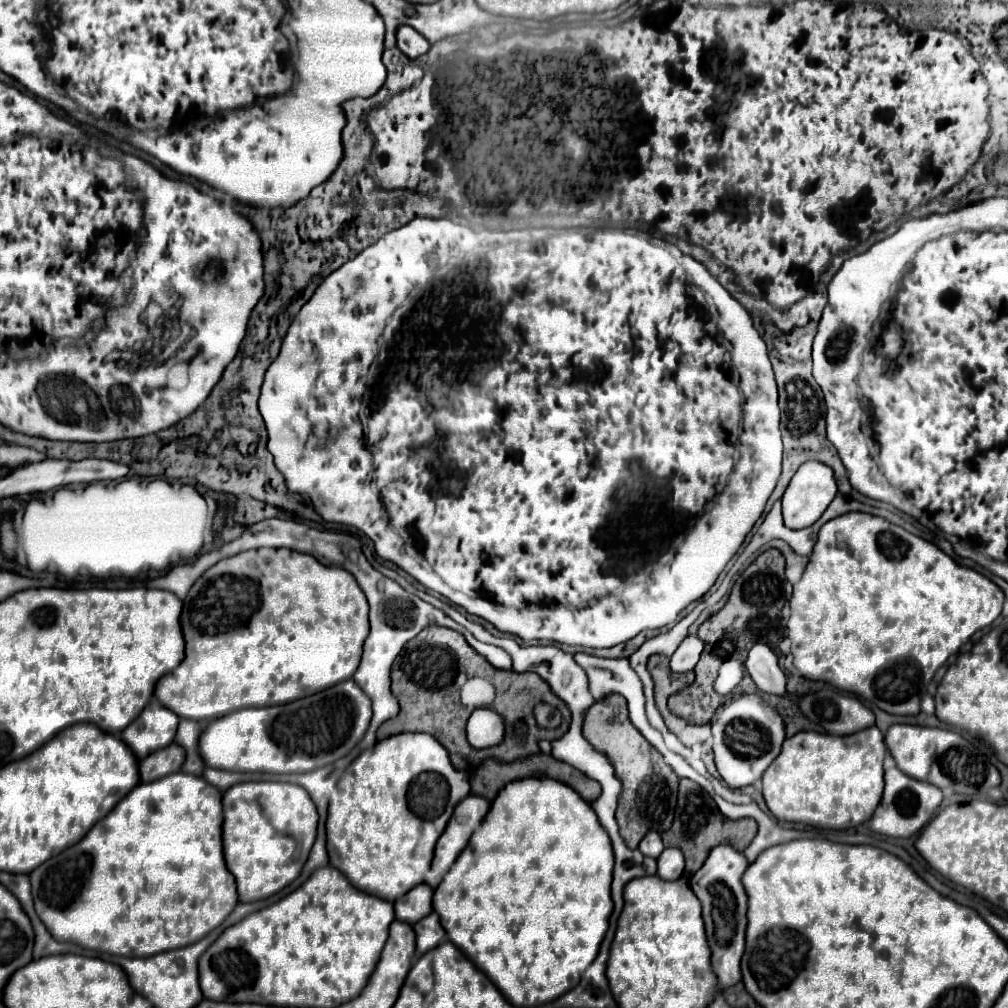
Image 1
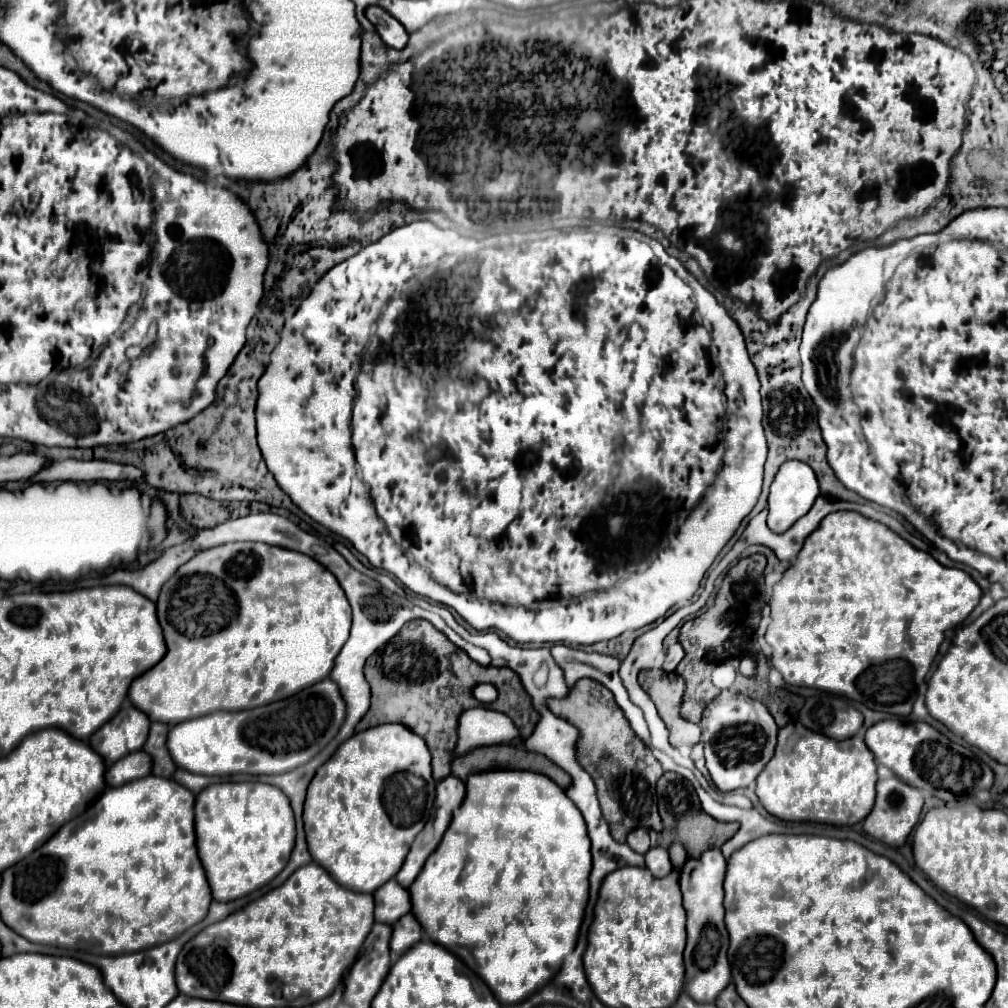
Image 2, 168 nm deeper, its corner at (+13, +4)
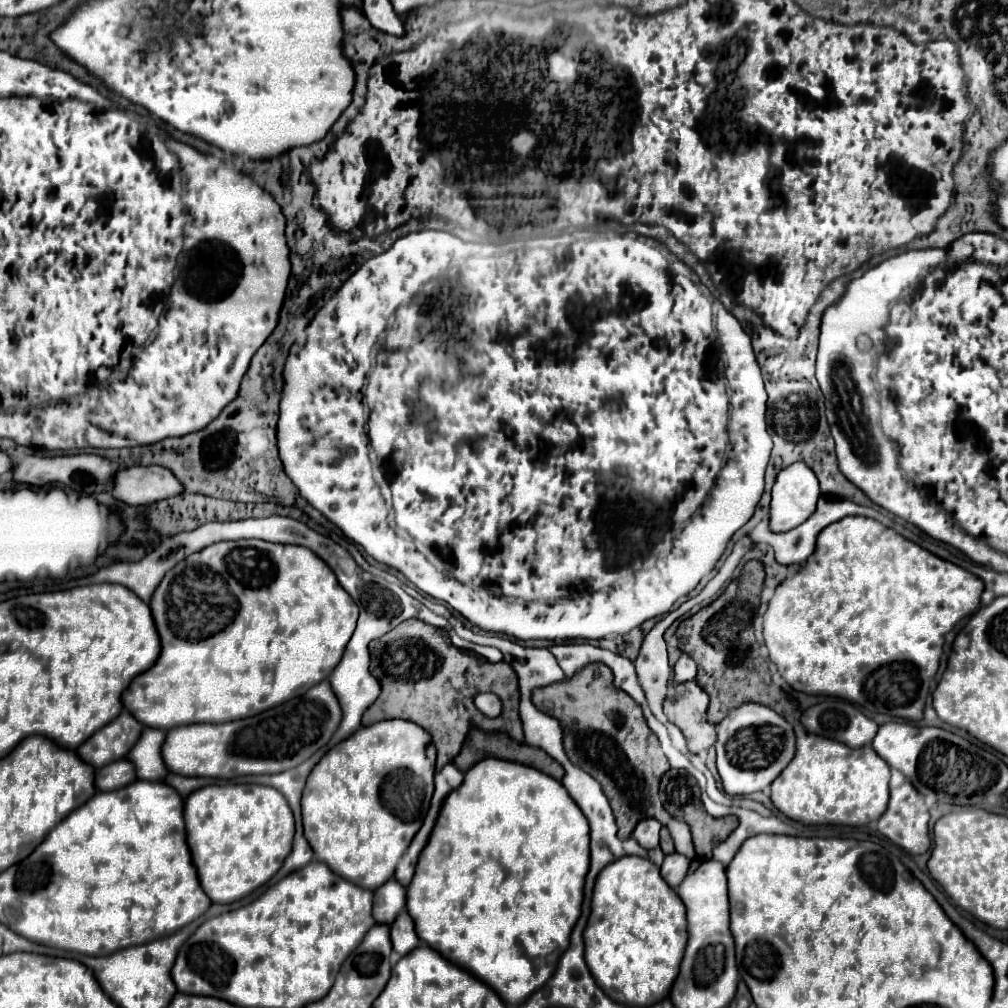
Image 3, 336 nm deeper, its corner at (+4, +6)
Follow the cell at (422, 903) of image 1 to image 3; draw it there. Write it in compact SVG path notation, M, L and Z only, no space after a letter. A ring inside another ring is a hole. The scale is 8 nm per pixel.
M391 878L379 890L375 890L375 900L373 900L373 918L381 924L391 924L399 910L405 908L407 902L407 890Z

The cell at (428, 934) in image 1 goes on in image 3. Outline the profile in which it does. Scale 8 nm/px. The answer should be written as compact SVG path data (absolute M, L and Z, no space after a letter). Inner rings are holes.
M403 910L399 918L391 924L391 940L393 940L393 950L399 952L401 956L409 954L419 944L419 938L415 934L415 924L407 914L407 910Z

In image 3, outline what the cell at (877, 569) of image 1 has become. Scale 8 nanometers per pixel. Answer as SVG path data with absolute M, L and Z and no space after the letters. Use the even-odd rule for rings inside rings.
M847 516L843 520L837 520L831 526L823 528L821 534L817 536L815 552L811 554L807 564L793 578L787 578L785 582L781 582L777 586L775 596L769 600L769 608L763 616L765 618L763 638L765 638L765 644L769 648L769 658L777 664L781 676L791 684L791 688L795 688L799 692L805 692L805 694L839 696L839 698L849 700L853 704L865 706L871 712L899 716L899 718L907 718L907 720L917 722L917 720L923 718L923 706L925 706L925 700L927 700L927 694L929 694L929 684L931 684L931 680L933 680L933 676L939 668L945 634L949 630L953 630L953 626L957 622L961 622L963 618L967 618L967 616L971 616L979 610L981 592L983 592L983 582L975 574L971 574L971 572L967 572L967 570L963 570L963 568L959 568L959 566L927 552L925 548L921 548L915 542L903 538L895 530L885 528L883 524L879 524L873 518Z

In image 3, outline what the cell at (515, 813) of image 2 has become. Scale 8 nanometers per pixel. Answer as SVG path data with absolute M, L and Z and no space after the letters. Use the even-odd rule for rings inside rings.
M485 758L483 762L475 764L471 770L467 770L463 784L453 790L447 800L443 802L437 826L431 832L431 838L427 842L427 848L423 850L415 876L407 888L407 910L415 922L415 930L421 940L425 940L431 948L435 948L443 958L449 962L455 962L457 966L463 966L467 972L481 978L485 984L489 984L505 1004L519 1004L525 998L529 998L535 990L543 988L545 982L555 972L555 966L559 962L559 956L563 950L567 950L571 940L571 930L581 914L581 900L583 900L583 884L587 876L587 862L589 862L589 826L587 818L583 818L583 812L579 806L575 806L573 798L567 794L563 784L549 774L543 774L541 770L535 770L531 766L523 766L517 762L507 762L499 758Z

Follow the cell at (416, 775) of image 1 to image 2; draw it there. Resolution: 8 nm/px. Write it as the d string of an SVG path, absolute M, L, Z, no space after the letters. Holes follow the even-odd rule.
M382 724L382 726L374 726L374 728L368 728L364 732L354 734L352 738L342 742L336 748L336 752L316 770L316 774L310 780L310 786L306 790L304 816L302 818L304 818L304 832L306 832L306 842L308 842L308 850L312 854L312 860L316 864L320 864L322 868L326 868L330 872L330 876L334 876L334 880L338 880L338 884L342 884L344 888L350 888L354 892L372 894L374 888L380 888L382 884L386 884L386 880L392 880L392 876L398 872L398 868L402 868L402 864L406 860L406 852L410 850L410 844L414 842L414 836L424 828L426 820L430 818L430 810L434 806L434 788L436 788L436 782L432 778L428 746L418 734L408 730L404 724Z

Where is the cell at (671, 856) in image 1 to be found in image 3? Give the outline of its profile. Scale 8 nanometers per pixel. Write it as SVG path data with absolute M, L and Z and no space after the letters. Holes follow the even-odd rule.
M673 852L673 854L667 854L667 856L665 856L663 866L661 866L661 876L665 878L665 882L667 882L671 888L673 888L673 886L677 888L677 886L683 882L687 870L689 870L689 860L687 860L685 856Z

